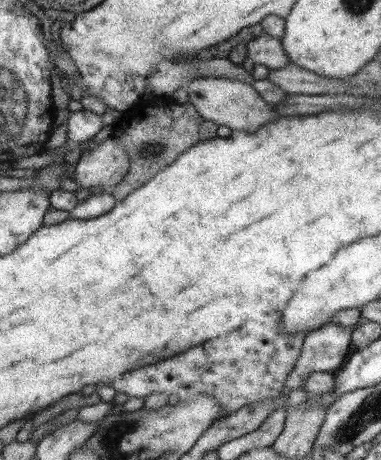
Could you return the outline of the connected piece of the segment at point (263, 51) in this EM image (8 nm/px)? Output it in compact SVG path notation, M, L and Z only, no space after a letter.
M263 34L250 42L245 42L246 56L252 59L254 64L261 64L268 69L284 69L291 64L290 57L286 55L283 40Z

